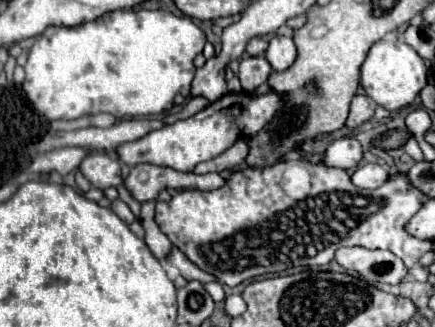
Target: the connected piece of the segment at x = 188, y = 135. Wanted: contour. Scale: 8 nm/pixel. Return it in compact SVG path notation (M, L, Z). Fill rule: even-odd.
M270 90L266 94L230 92L186 120L178 120L160 130L152 130L150 134L142 136L134 142L122 144L118 148L118 154L120 154L120 160L128 166L148 162L148 164L156 164L156 166L170 166L180 172L190 172L190 170L194 170L196 164L220 156L236 140L258 134L266 124L272 122L274 114L286 106L286 102L288 102L288 96L278 94L274 90Z

